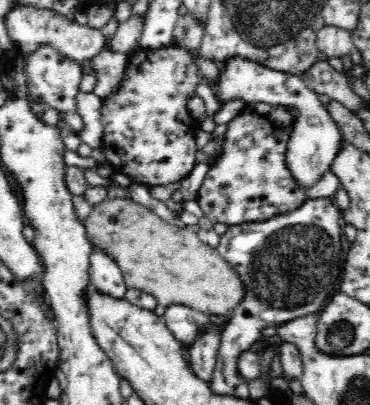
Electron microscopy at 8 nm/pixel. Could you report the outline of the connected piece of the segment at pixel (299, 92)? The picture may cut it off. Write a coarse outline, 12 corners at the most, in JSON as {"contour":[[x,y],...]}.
{"contour":[[244,58],[221,67],[221,105],[297,109],[284,159],[311,188],[345,141],[302,77]]}

